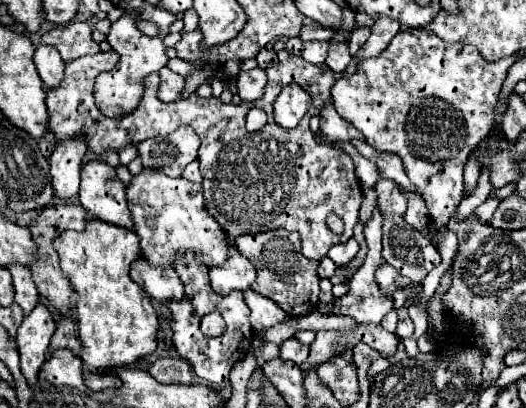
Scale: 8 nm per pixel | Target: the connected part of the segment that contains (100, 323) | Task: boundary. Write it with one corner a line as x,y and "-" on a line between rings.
89,220
87,228
83,232
65,230
59,238
55,238
55,250
61,260
63,272
71,278
75,292
79,294
77,302
77,322
79,322
79,340
83,344
81,360
83,360
83,372
85,372
85,386
93,392
101,392
105,388
117,388
121,386
121,380
113,374
109,374
111,368
121,368
137,362
143,356
149,356
157,348
157,312
151,306
149,296
145,290
141,290
139,284
135,284
129,276
131,264
139,258
139,236
127,228
107,224
103,220

